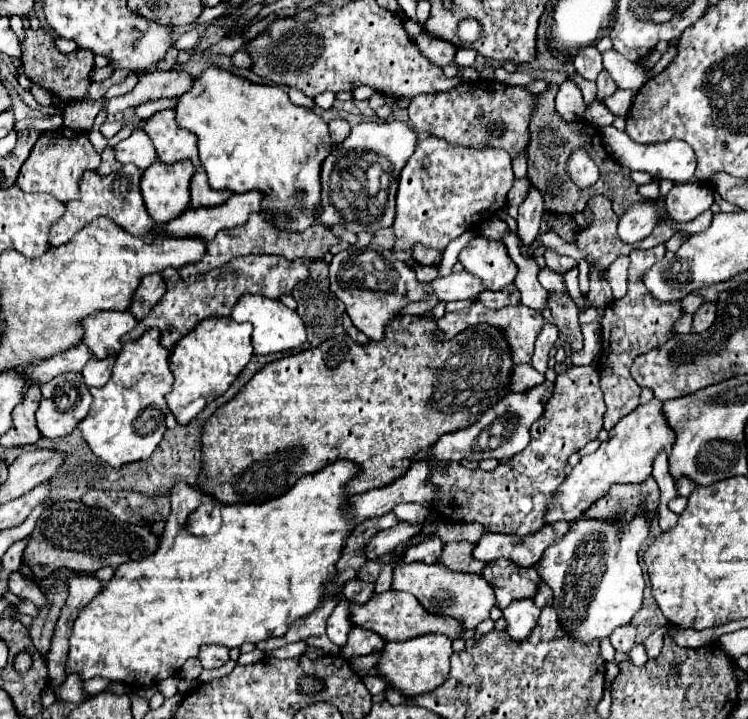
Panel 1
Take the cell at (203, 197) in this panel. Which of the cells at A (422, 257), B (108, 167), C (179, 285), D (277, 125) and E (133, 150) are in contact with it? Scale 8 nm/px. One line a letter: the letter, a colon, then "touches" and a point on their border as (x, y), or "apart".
A: apart
B: apart
C: apart
D: touches (211, 186)
E: apart

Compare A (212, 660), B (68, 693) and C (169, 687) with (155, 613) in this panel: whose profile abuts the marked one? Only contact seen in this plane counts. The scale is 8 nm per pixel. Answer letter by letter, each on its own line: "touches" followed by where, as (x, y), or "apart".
A: touches (212, 644)
B: touches (77, 675)
C: touches (167, 677)

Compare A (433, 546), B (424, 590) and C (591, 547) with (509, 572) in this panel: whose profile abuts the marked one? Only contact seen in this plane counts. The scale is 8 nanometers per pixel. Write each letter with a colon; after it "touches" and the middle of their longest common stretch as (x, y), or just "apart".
A: apart
B: touches (489, 585)
C: touches (538, 573)

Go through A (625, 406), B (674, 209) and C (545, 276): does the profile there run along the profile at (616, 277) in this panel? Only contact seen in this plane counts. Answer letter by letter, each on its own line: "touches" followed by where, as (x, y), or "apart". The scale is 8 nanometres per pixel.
A: touches (627, 279)
B: apart
C: apart

